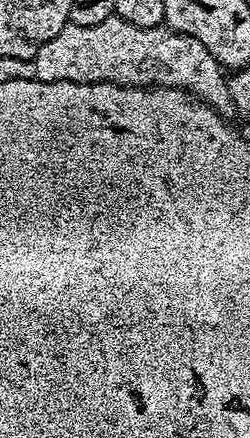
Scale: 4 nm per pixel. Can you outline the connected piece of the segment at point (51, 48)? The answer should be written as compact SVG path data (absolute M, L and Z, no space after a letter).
M119 16L107 17L107 21L99 21L99 25L75 25L66 23L65 27L39 53L33 58L35 65L35 79L43 81L75 81L76 83L114 83L120 87L179 87L189 92L194 99L199 99L212 107L220 115L226 117L234 114L231 93L228 92L226 76L223 68L211 53L207 53L195 37L187 37L178 31L171 31L168 27L139 27L131 25L129 21L123 21Z

